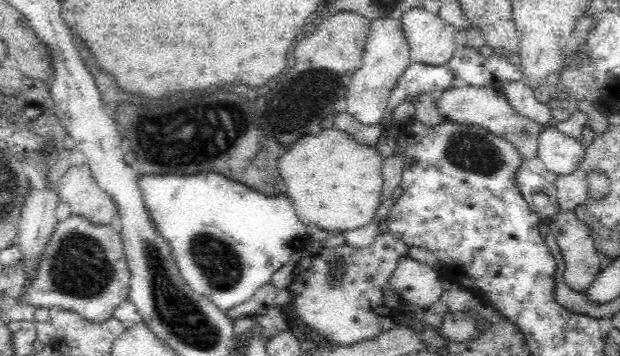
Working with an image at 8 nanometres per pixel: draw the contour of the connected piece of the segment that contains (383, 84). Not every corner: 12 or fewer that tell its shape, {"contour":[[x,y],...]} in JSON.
{"contour":[[399,19],[370,21],[361,67],[344,99],[379,124],[410,48]]}

